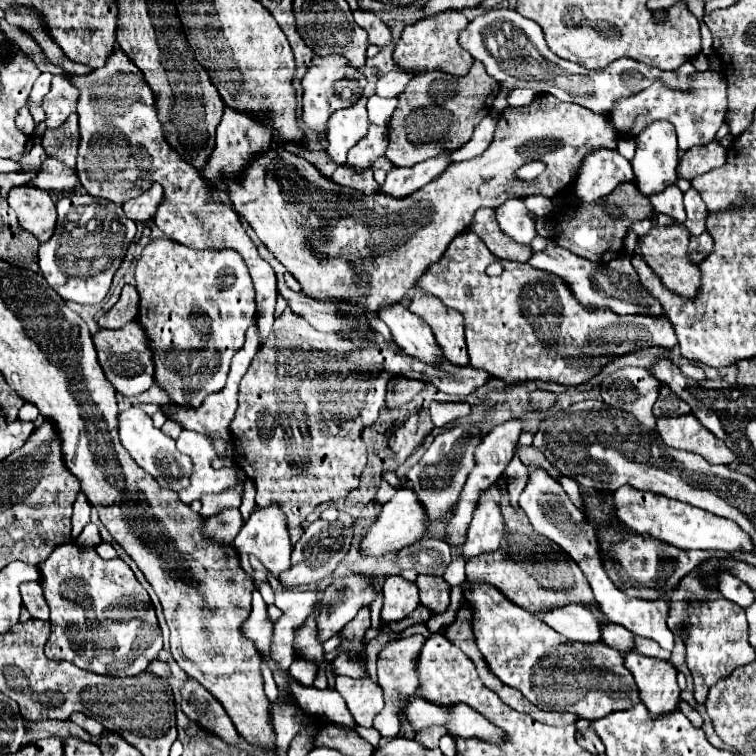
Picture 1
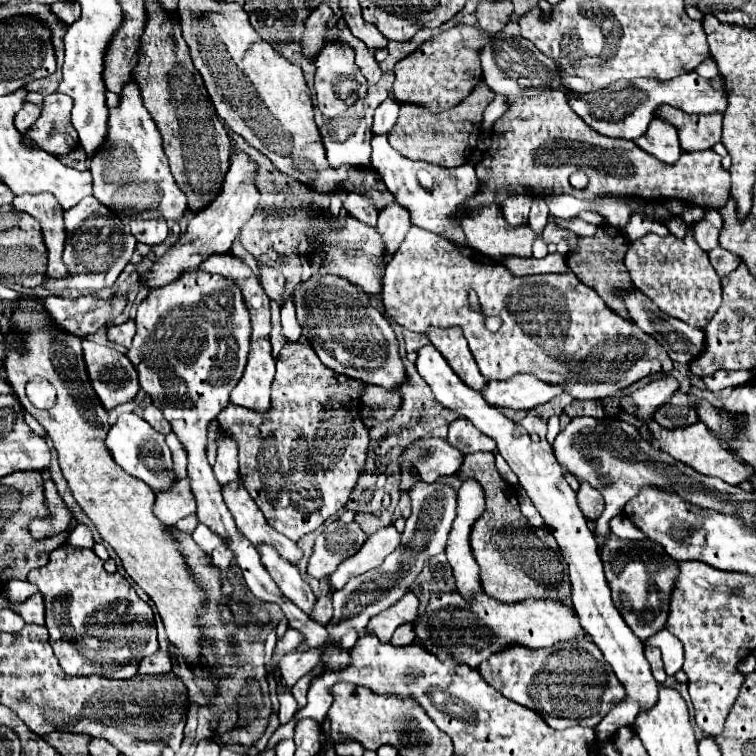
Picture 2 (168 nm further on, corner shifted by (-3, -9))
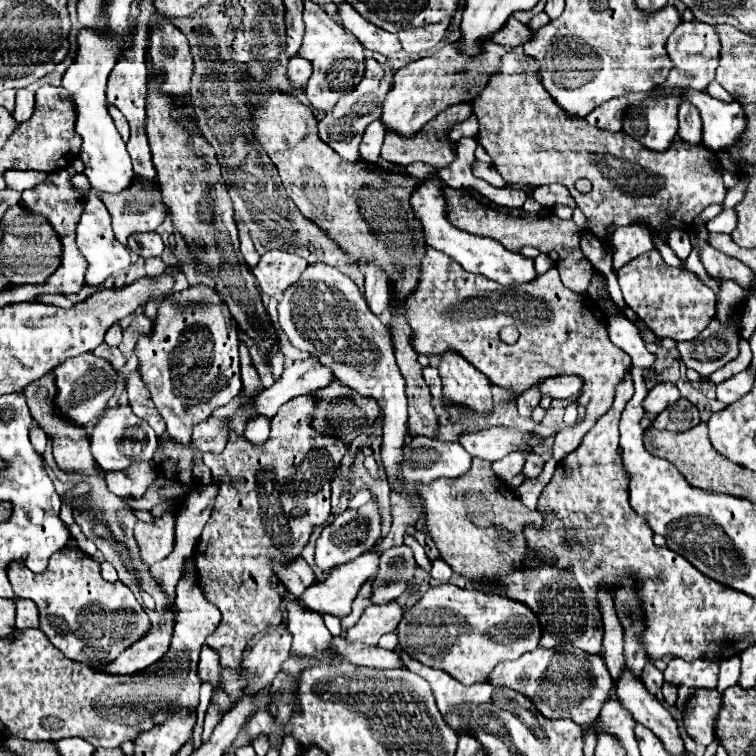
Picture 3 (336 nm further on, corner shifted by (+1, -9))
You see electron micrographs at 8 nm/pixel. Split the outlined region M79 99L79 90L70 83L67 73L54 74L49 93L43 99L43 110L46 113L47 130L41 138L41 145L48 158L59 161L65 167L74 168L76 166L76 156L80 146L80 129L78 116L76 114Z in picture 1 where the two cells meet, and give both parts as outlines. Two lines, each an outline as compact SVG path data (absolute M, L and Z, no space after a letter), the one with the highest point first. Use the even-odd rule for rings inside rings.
M67 73L54 74L49 93L43 99L48 129L55 129L64 124L67 117L76 113L79 90L70 83Z
M72 113L64 124L45 130L41 138L41 145L48 158L59 161L65 167L76 166L76 156L80 146L80 129L78 116Z

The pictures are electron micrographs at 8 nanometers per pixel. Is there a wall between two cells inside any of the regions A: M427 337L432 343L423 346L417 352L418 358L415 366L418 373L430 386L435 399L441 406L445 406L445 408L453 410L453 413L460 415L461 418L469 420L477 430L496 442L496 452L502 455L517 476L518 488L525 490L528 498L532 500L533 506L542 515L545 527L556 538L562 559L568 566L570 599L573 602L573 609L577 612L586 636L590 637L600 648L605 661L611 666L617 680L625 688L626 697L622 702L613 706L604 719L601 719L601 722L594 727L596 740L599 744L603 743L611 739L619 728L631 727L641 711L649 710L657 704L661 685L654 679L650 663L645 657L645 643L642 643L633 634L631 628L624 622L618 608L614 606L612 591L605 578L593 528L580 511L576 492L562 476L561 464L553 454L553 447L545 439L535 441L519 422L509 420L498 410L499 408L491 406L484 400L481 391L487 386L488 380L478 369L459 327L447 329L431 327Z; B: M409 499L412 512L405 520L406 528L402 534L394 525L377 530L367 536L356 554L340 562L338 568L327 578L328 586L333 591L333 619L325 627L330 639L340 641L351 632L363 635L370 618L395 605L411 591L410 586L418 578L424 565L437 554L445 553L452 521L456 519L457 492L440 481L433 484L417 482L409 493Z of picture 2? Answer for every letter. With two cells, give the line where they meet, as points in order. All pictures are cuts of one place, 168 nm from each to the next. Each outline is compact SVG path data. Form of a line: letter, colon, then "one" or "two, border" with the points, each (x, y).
A: two, border (430, 345), (443, 356), (458, 377), (470, 388), (480, 391)
B: two, border (401, 534), (397, 546), (377, 567), (353, 577), (333, 592)

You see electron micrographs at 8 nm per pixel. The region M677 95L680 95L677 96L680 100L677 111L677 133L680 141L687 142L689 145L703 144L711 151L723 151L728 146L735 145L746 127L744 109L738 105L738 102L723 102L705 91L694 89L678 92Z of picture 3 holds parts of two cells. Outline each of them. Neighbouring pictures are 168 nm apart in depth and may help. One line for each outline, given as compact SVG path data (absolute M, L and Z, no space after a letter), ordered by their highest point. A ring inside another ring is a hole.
M687 89L678 92L678 100L690 102L700 112L704 127L703 145L711 151L733 146L746 127L744 109L738 102L723 102L705 91Z
M680 101L677 111L677 133L689 145L703 144L704 127L699 110L690 102Z

